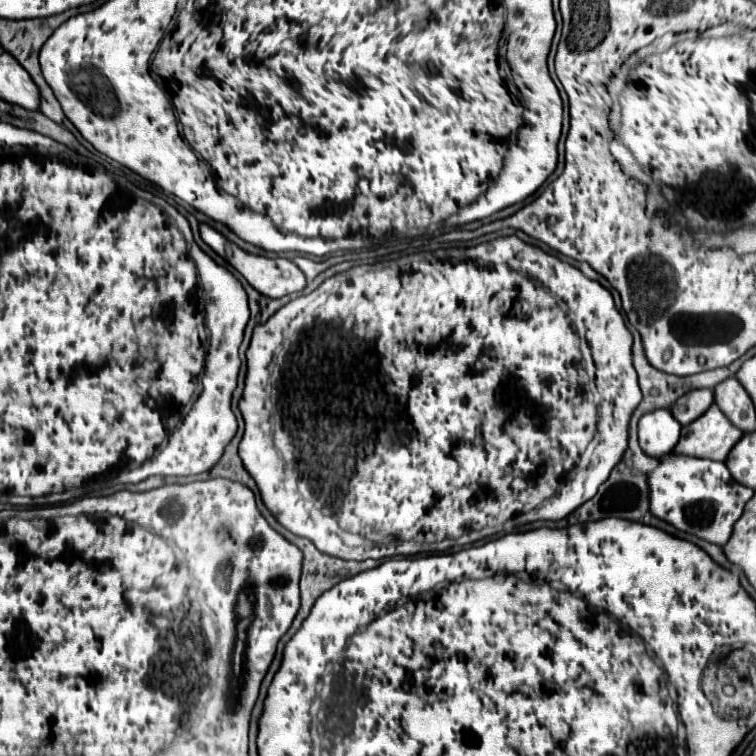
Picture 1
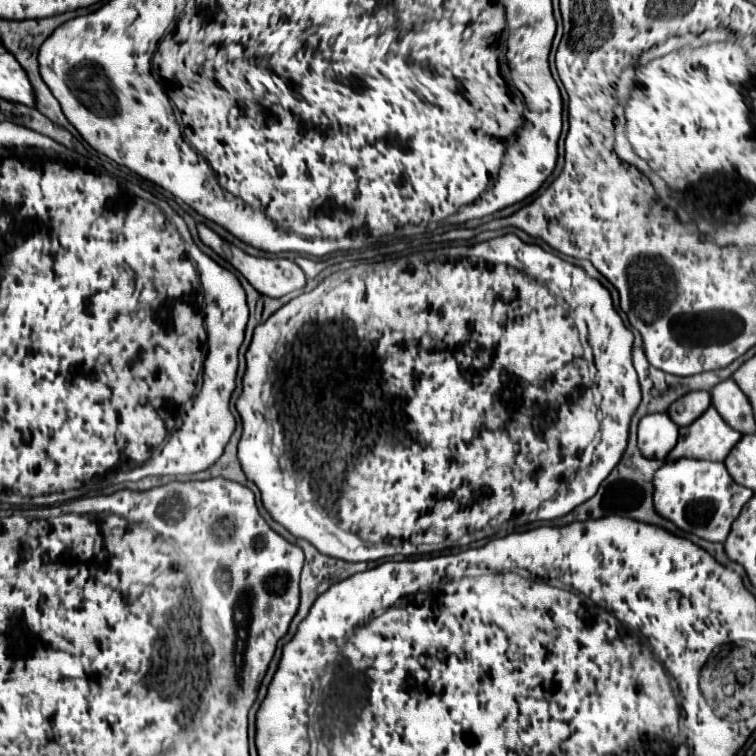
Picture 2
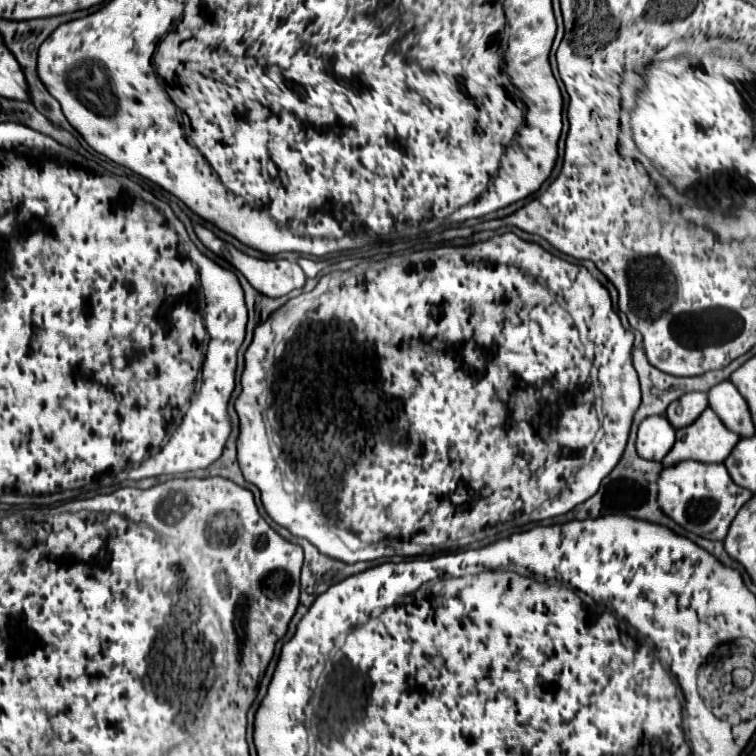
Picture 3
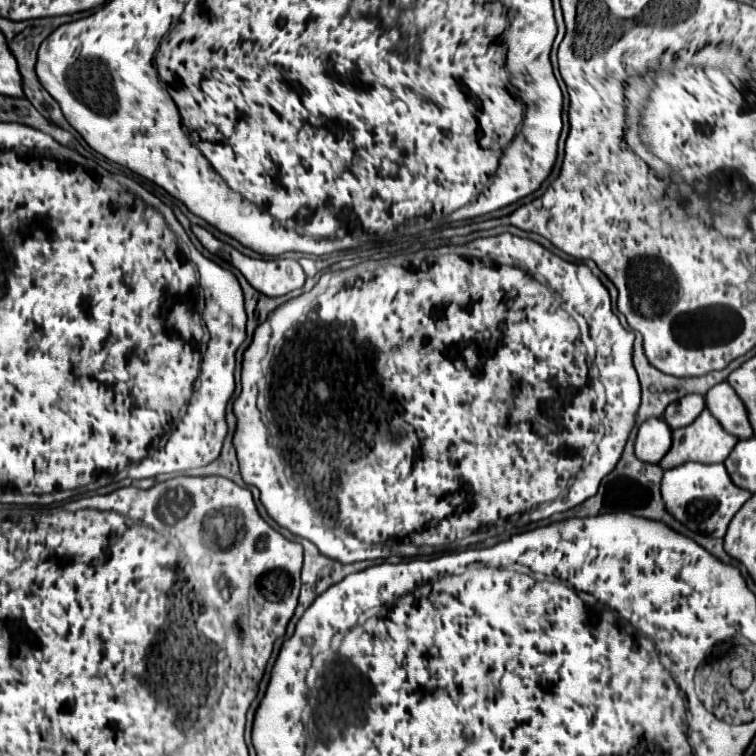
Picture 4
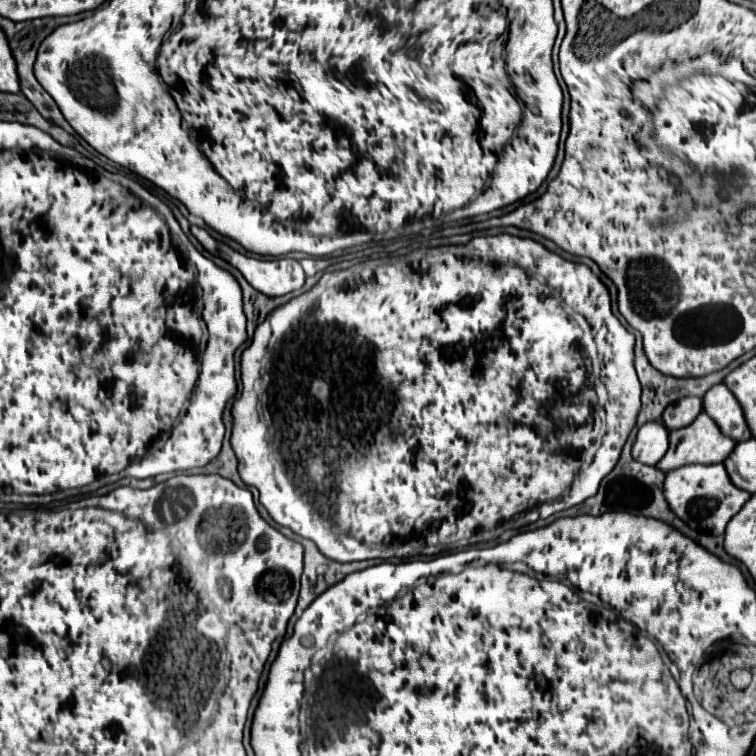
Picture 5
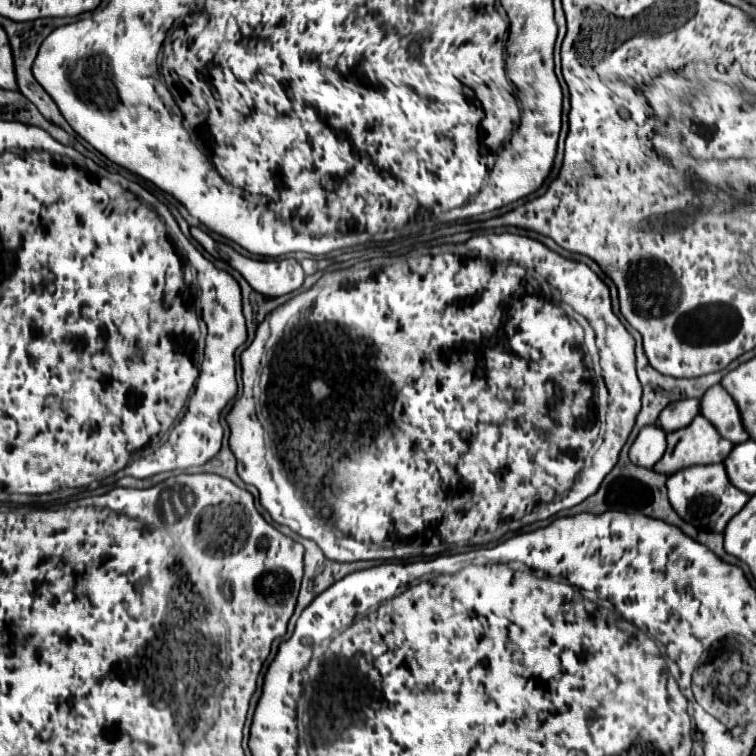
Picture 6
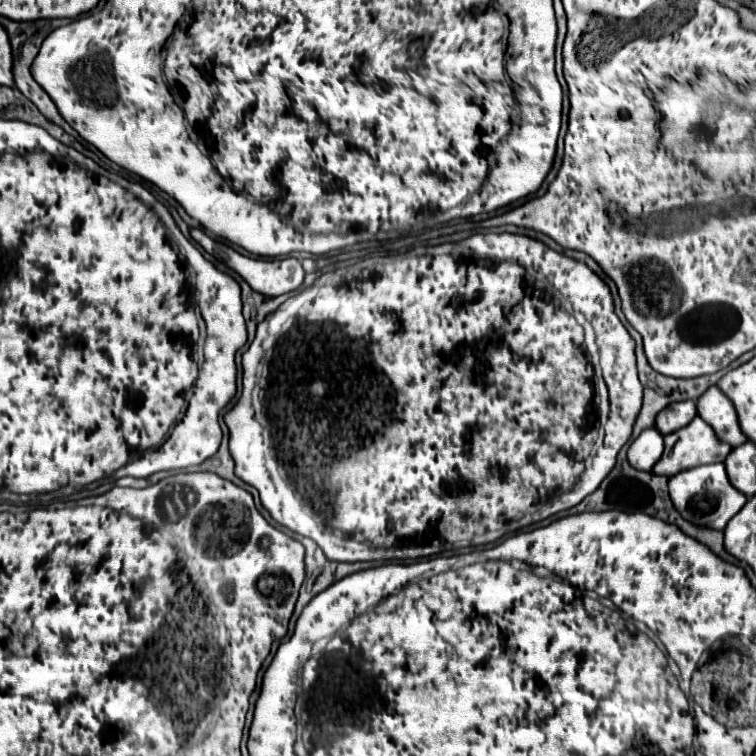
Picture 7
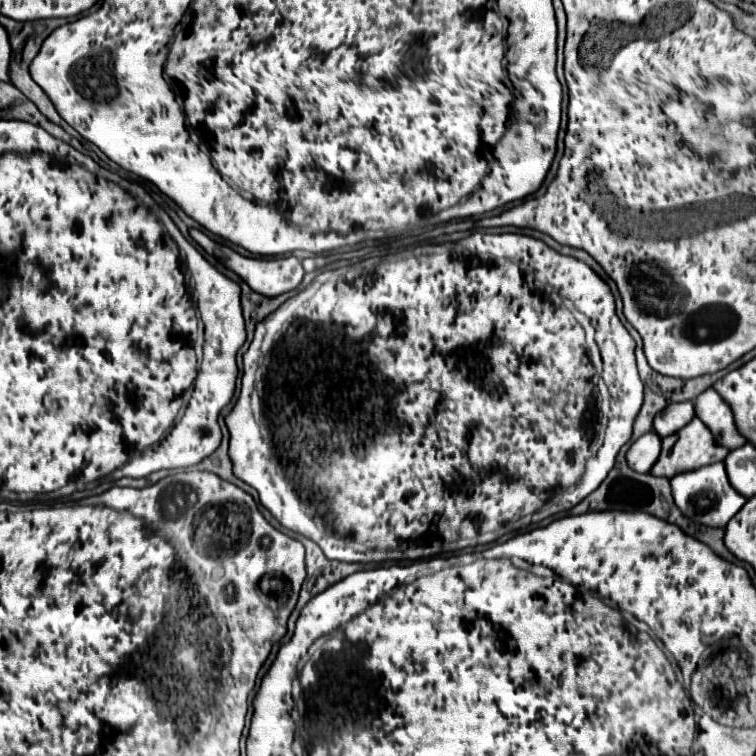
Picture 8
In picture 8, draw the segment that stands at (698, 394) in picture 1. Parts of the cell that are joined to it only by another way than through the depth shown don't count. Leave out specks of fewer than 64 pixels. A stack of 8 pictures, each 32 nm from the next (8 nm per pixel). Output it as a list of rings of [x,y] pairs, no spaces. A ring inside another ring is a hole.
[[[692,402],[668,404],[668,408],[664,408],[664,412],[660,412],[660,414],[654,418],[652,430],[654,430],[660,438],[666,438],[666,436],[678,432],[680,428],[684,428],[692,418],[694,418],[694,404],[692,404]]]

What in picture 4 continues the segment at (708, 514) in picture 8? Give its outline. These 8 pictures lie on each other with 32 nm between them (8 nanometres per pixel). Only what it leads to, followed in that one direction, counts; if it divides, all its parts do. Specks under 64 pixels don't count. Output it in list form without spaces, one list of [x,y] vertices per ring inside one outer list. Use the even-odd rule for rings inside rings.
[[[688,462],[678,468],[666,470],[662,478],[662,498],[668,506],[668,512],[676,516],[676,520],[680,520],[686,528],[700,530],[712,538],[722,538],[726,534],[730,520],[750,496],[752,494],[748,490],[738,488],[730,480],[724,464]]]

